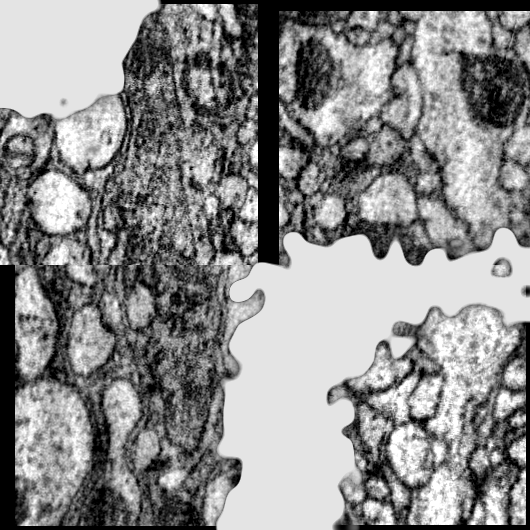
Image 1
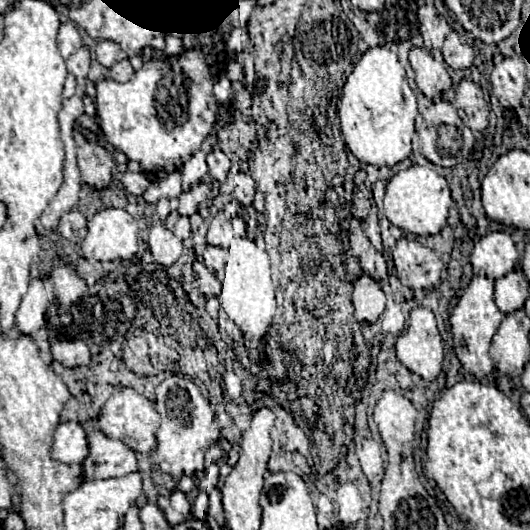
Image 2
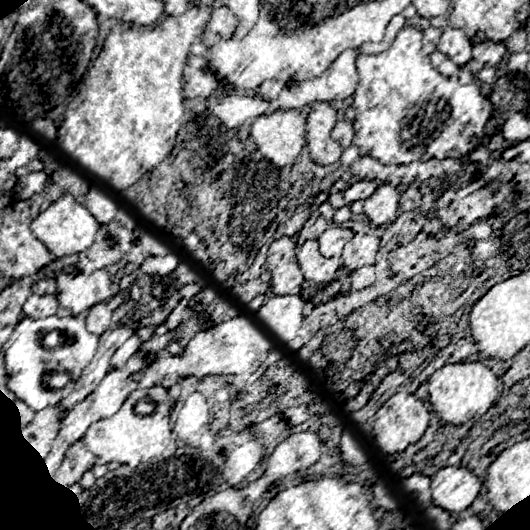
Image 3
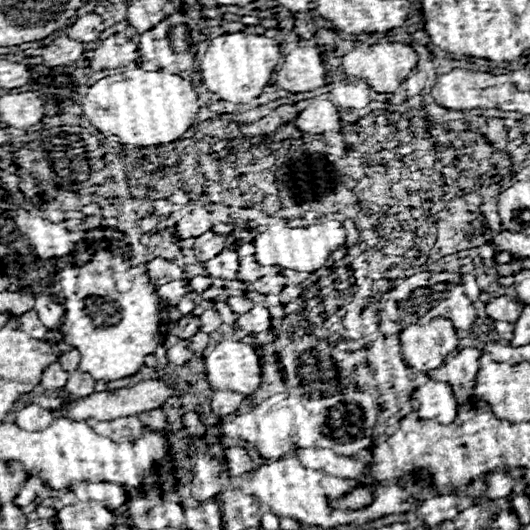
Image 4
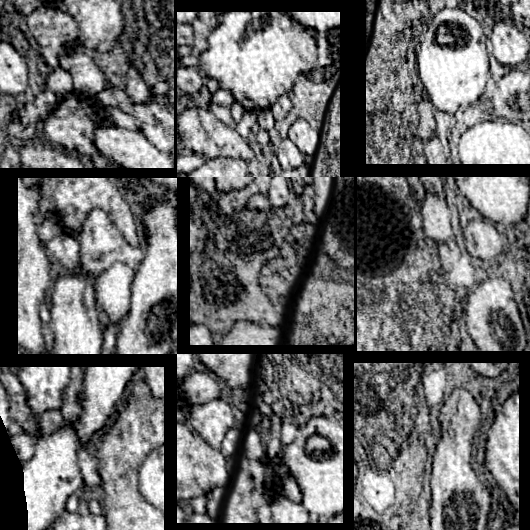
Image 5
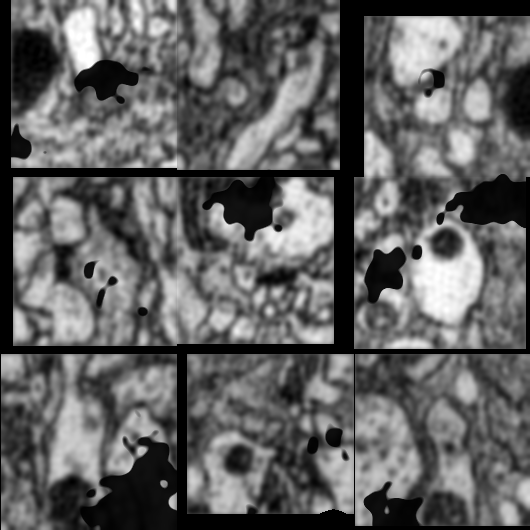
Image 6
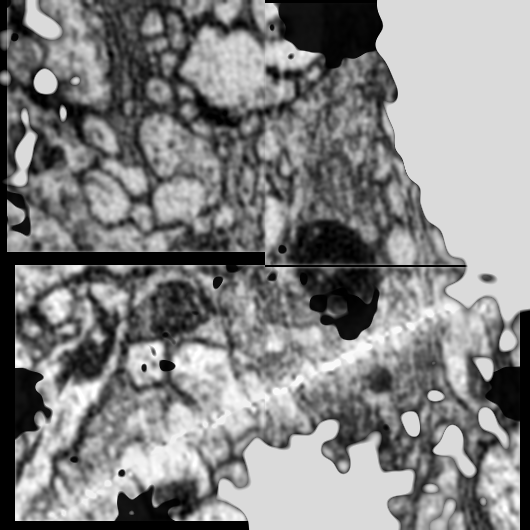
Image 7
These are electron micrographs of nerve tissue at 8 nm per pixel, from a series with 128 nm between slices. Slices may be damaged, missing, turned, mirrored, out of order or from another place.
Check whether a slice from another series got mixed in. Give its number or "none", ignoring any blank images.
none

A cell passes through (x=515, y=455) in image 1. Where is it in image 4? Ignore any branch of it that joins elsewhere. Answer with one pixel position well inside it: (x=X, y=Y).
(x=506, y=522)

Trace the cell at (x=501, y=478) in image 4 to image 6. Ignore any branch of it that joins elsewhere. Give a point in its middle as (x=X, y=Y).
(x=146, y=298)

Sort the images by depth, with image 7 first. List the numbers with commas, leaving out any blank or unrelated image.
7, 5, 6, 4, 2, 1, 3

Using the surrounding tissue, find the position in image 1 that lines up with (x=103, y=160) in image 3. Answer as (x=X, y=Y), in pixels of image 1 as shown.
(x=461, y=335)

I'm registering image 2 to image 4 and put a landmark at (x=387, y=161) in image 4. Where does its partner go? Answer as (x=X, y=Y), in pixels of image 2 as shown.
(x=328, y=358)

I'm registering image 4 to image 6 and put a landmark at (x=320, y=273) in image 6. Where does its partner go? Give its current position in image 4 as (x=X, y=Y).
(x=163, y=350)

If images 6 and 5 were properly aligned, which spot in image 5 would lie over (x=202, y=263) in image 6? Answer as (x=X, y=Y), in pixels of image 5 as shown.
(x=323, y=90)

